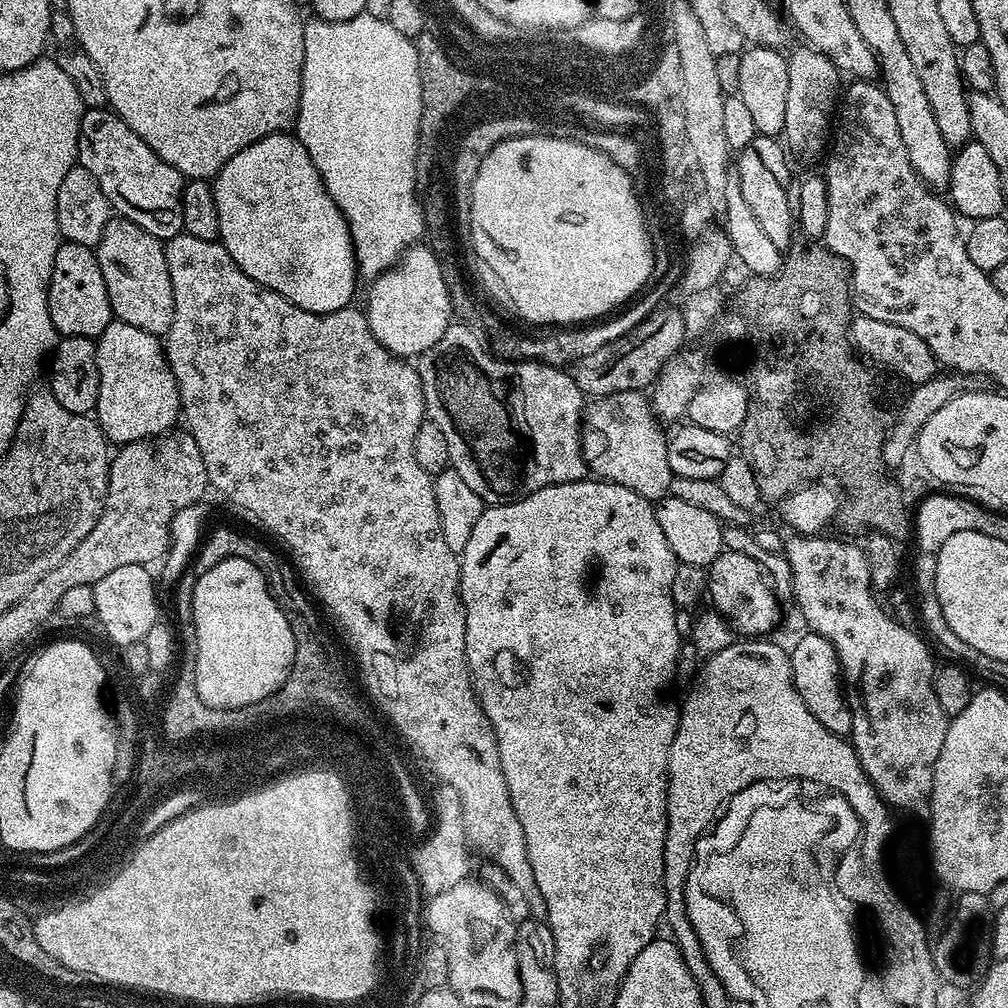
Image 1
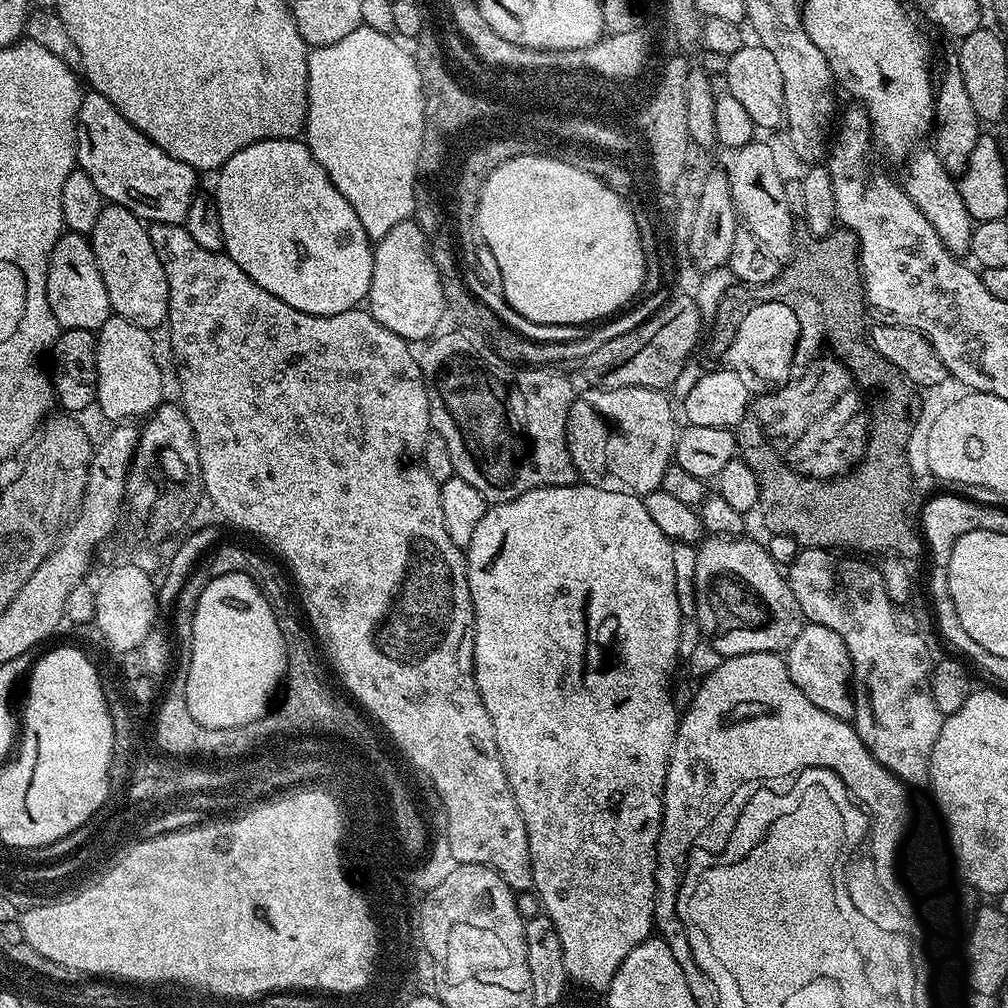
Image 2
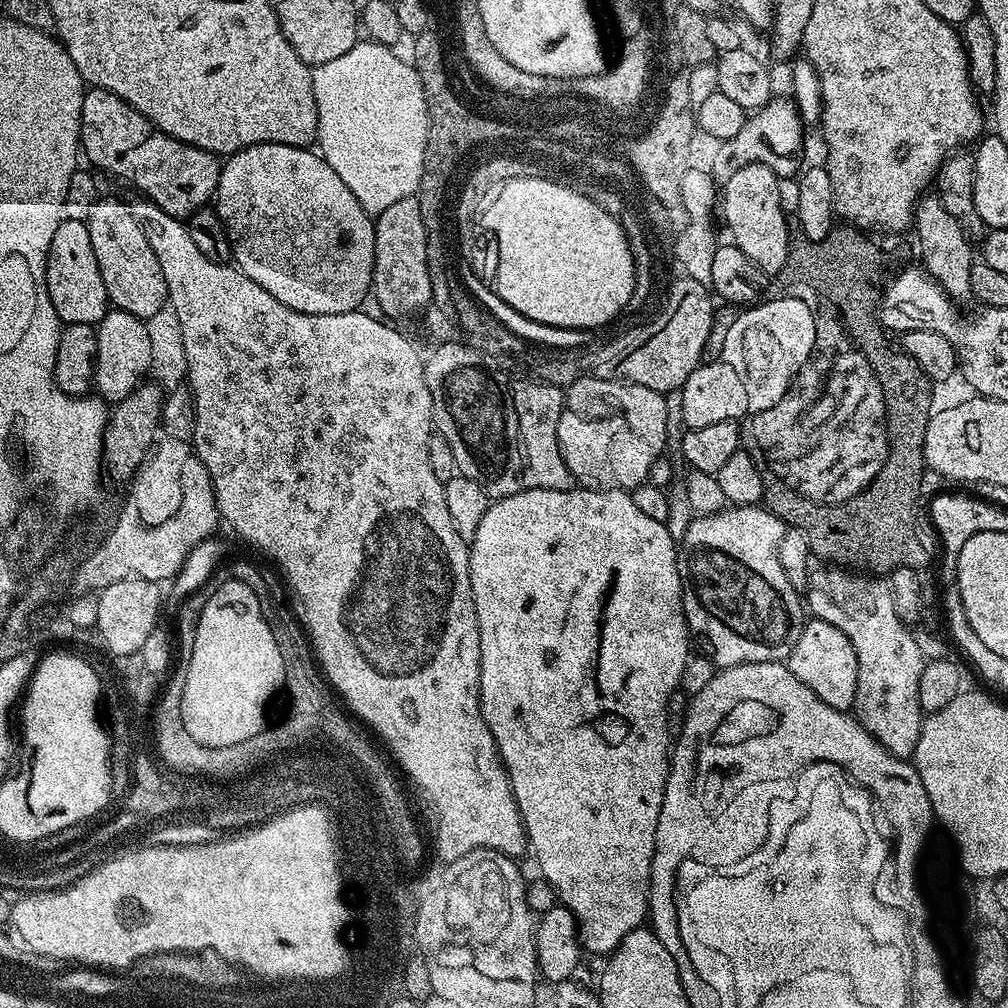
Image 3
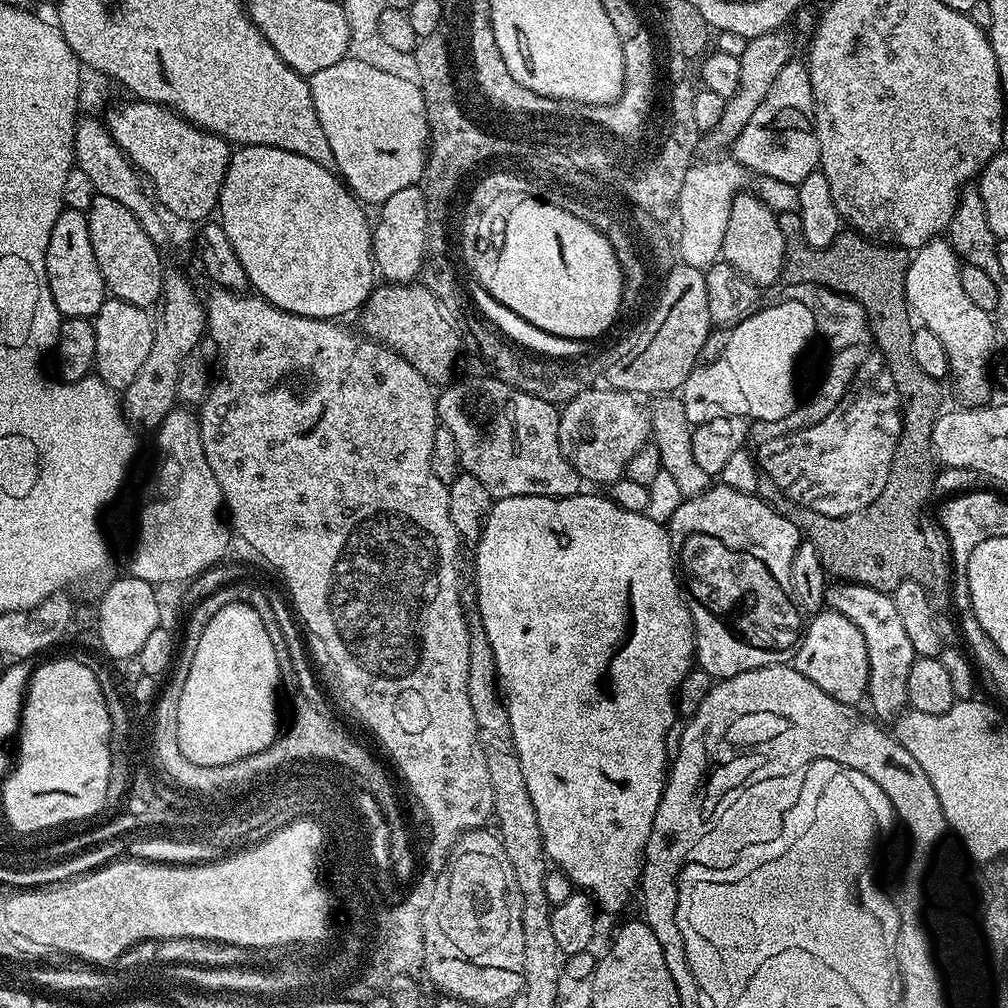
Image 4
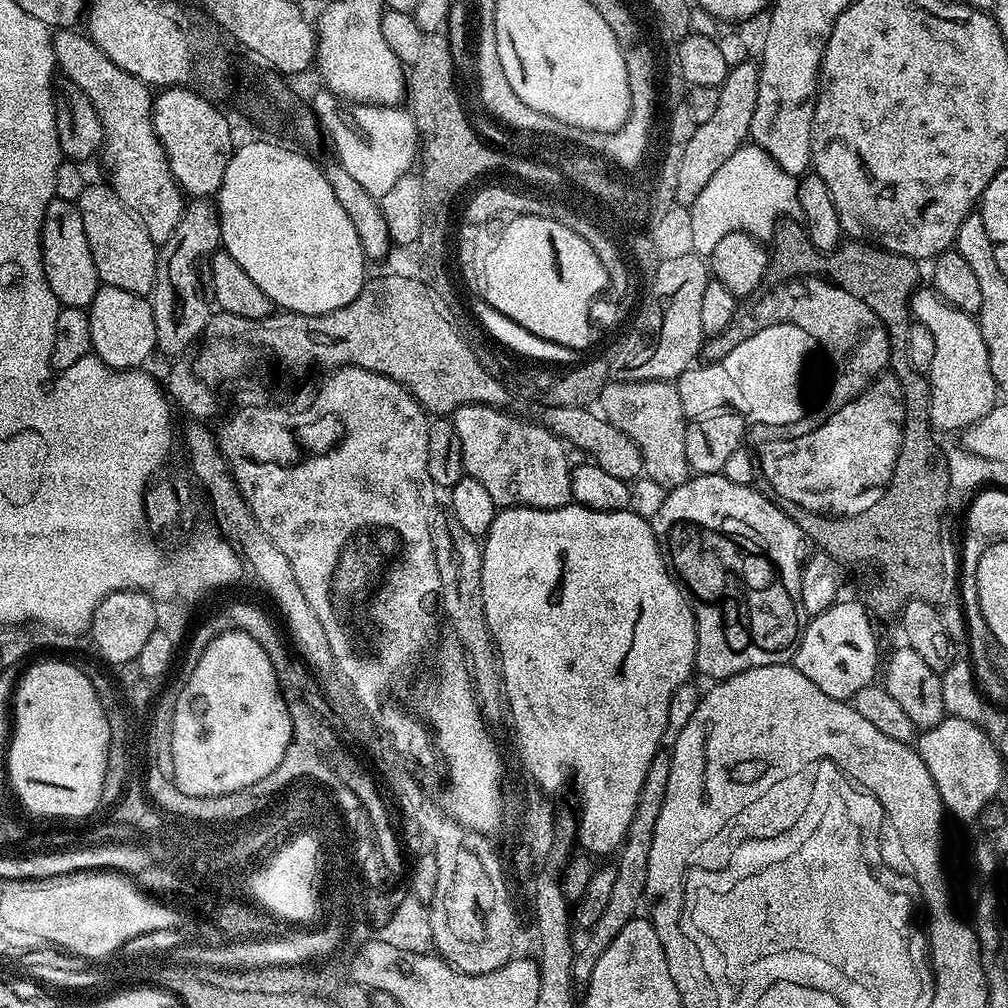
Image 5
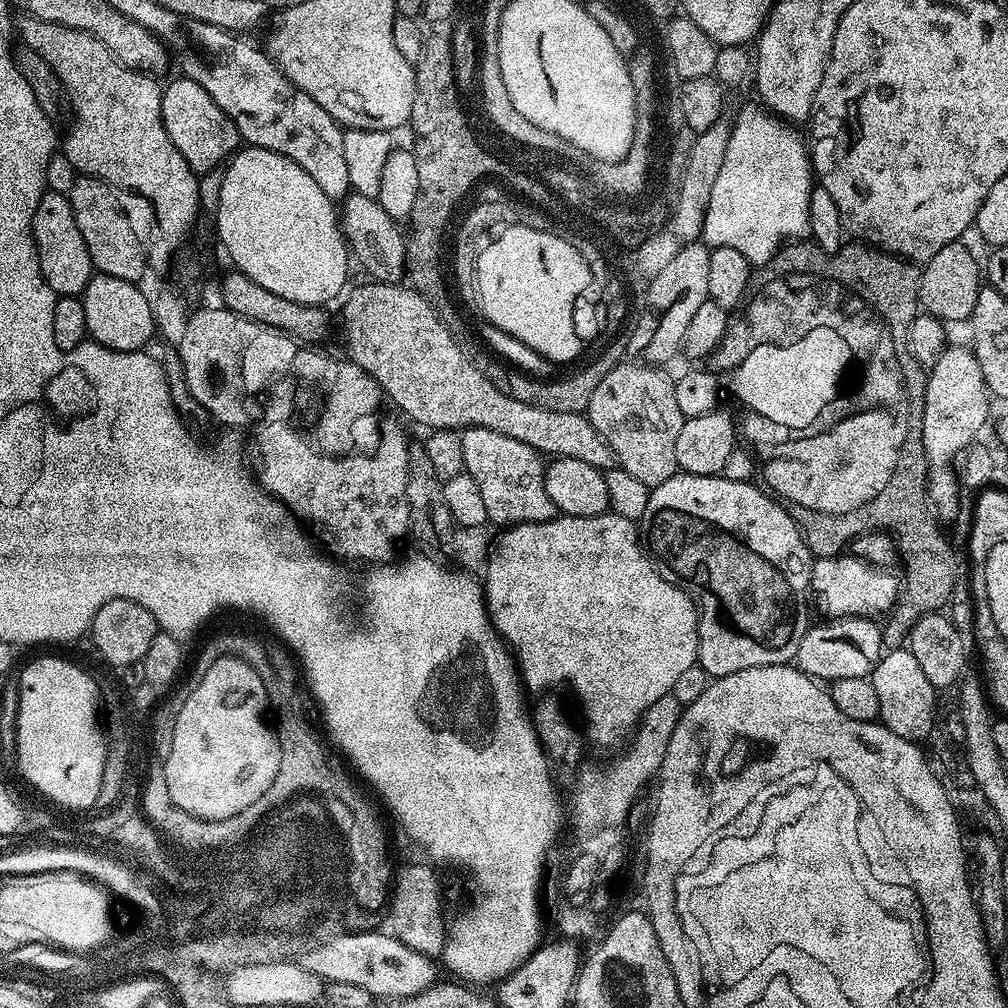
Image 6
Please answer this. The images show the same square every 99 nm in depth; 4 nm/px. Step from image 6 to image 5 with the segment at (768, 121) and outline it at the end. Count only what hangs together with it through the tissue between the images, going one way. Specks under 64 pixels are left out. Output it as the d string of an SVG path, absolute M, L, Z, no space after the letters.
M746 142L726 163L706 182L702 194L690 206L692 212L686 217L690 233L690 248L701 257L711 257L714 246L731 232L749 232L761 242L772 239L776 222L788 218L797 211L797 177L782 168L766 152L753 142Z

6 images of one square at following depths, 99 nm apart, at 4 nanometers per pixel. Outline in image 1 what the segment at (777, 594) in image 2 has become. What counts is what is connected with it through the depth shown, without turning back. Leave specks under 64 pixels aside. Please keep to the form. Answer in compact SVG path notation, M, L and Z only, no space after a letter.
M723 551L707 569L707 599L712 599L711 607L719 612L728 621L729 628L733 633L744 638L764 638L769 635L768 631L776 624L776 619L780 616L781 601L777 599L772 591L765 572L754 558L747 557L746 554L738 552Z

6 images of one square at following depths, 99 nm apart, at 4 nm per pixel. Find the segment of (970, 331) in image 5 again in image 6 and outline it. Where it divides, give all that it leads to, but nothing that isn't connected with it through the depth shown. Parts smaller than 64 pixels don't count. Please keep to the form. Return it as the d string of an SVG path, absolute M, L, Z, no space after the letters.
M971 347L944 349L942 358L930 369L924 385L922 442L928 459L928 499L931 507L948 512L956 504L958 481L953 471L955 456L972 444L988 420L990 393Z

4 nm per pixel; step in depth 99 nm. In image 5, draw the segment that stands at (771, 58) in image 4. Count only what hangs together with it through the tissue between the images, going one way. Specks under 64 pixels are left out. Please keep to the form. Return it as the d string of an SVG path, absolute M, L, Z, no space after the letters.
M751 59L738 66L729 68L718 94L718 107L711 118L698 124L694 138L687 143L686 154L679 166L676 203L680 206L691 206L702 194L706 182L718 174L718 170L726 163L726 158L734 154L749 139L751 118L757 105L760 69Z

